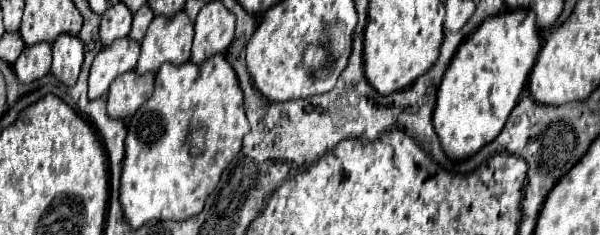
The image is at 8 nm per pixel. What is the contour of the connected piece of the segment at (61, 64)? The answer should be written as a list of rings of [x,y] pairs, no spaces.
[[[62,33],[52,45],[52,75],[72,87],[84,61],[84,43],[78,35]]]

